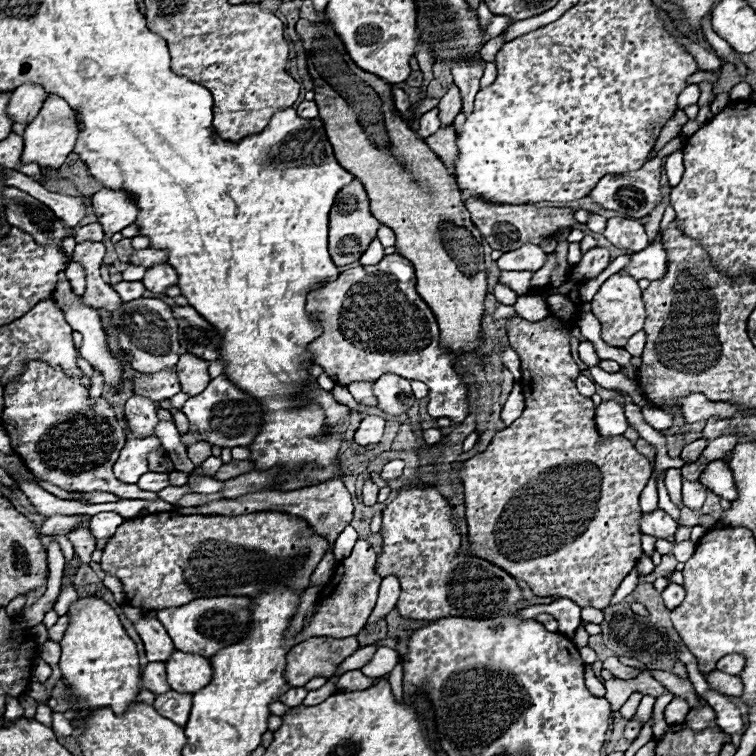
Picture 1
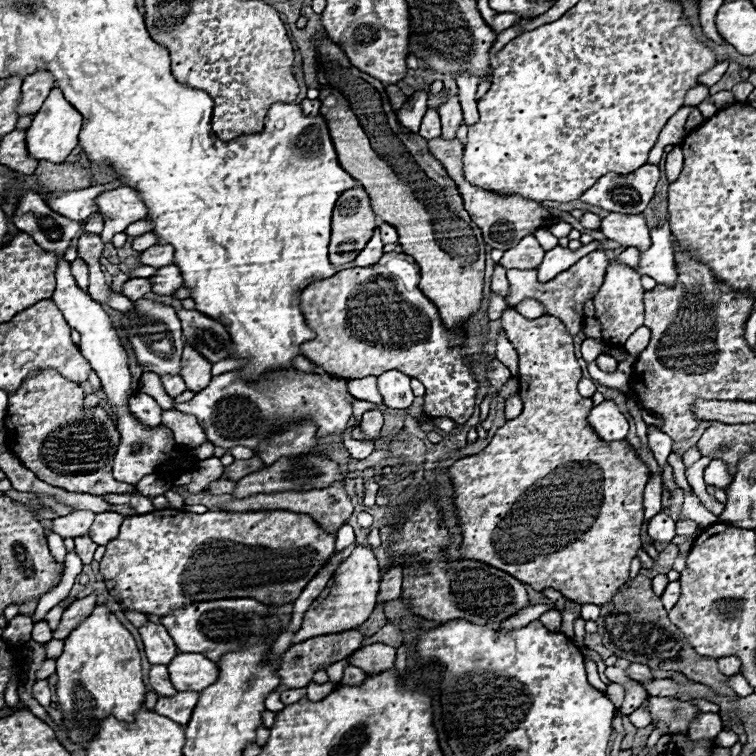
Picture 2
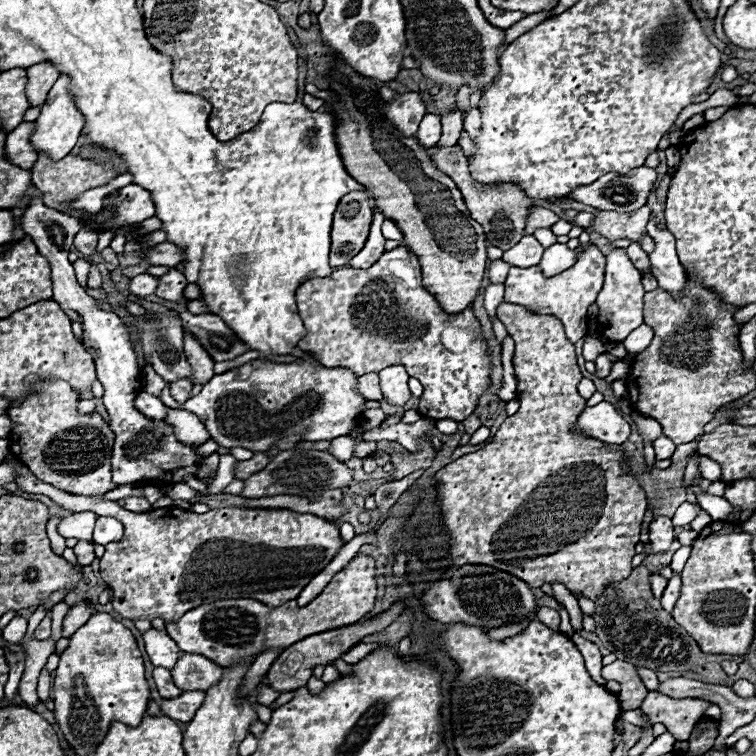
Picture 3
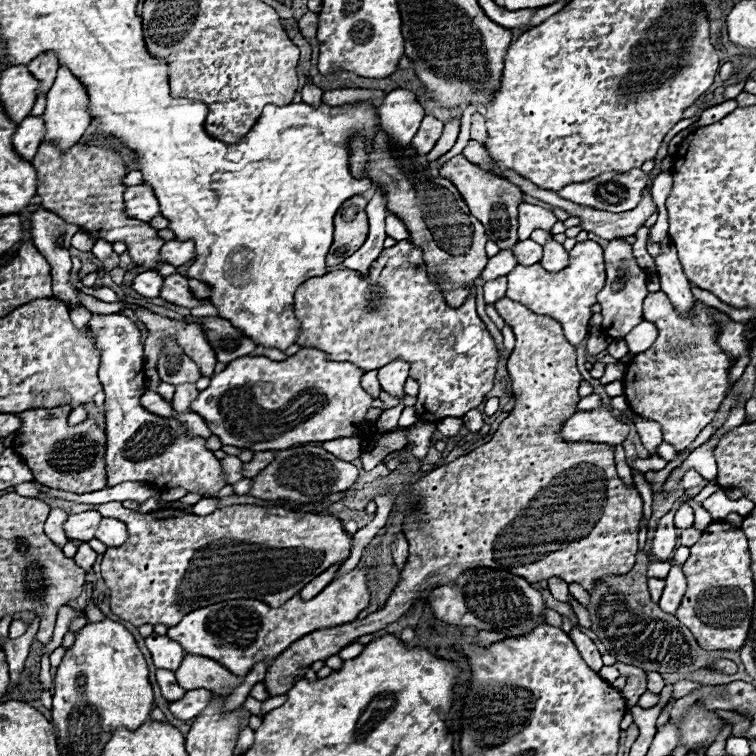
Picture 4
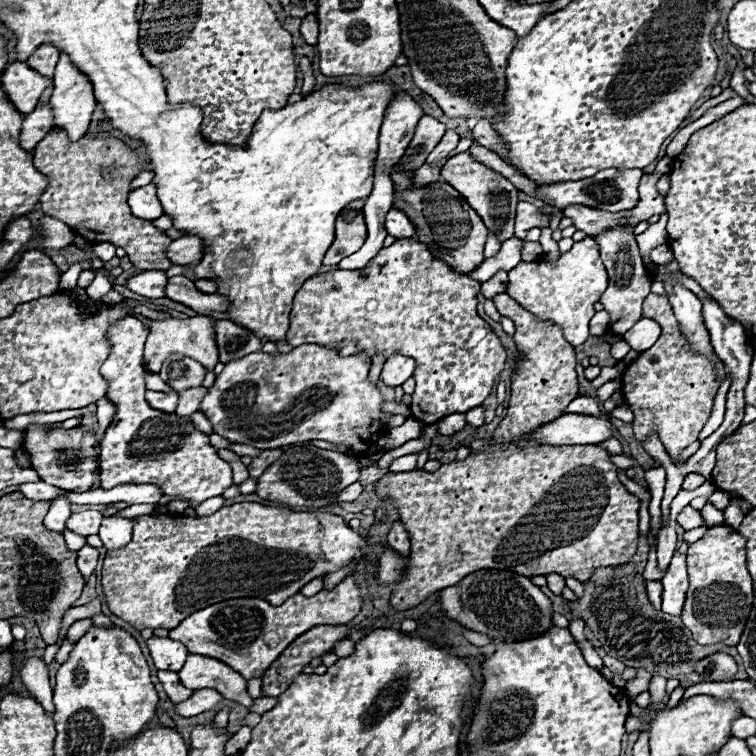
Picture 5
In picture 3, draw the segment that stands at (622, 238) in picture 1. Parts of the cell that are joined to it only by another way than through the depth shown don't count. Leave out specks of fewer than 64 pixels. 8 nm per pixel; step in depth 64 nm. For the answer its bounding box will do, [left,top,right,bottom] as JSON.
[590,206,654,252]

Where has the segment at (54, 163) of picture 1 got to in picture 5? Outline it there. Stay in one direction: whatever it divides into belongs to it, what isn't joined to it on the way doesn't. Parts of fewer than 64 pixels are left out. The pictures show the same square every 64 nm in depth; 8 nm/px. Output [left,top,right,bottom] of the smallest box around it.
[50,54,96,140]

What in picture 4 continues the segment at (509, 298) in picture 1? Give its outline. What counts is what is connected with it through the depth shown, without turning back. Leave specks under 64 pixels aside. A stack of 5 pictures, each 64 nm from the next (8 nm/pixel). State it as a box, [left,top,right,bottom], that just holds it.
[482,248,516,280]

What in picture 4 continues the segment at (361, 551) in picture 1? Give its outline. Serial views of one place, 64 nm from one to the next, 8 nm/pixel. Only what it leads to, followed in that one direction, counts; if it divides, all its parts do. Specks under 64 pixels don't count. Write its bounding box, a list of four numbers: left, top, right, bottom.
[168,564,370,676]

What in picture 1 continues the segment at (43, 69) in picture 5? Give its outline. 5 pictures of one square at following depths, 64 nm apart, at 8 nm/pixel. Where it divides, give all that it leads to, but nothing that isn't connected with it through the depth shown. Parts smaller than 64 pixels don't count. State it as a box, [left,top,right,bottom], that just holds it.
[6,84,44,124]

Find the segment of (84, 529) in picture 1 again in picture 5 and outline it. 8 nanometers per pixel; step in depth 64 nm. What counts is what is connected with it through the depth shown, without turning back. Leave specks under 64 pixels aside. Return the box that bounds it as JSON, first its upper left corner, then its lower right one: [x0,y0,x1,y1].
[76,544,98,578]

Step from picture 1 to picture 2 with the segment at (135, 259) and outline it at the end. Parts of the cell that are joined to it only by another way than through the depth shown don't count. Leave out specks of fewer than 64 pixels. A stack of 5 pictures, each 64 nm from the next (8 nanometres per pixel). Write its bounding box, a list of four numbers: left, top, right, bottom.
[140,246,174,268]

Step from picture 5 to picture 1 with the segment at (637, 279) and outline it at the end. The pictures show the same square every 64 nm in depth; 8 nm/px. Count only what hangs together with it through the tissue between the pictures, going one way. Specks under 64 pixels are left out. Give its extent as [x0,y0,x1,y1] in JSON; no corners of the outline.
[592,274,646,348]

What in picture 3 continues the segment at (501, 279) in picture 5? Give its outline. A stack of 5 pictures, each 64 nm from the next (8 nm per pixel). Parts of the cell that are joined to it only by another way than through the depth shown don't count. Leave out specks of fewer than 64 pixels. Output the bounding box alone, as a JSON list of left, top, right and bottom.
[484,284,504,316]

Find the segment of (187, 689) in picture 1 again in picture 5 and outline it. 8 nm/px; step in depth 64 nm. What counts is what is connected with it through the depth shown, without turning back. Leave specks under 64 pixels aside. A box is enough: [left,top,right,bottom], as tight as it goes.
[178,654,254,708]

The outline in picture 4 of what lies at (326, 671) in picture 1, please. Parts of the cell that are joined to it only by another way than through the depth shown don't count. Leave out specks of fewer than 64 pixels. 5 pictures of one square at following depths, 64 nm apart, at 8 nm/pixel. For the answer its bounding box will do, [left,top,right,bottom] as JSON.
[264,298,642,696]

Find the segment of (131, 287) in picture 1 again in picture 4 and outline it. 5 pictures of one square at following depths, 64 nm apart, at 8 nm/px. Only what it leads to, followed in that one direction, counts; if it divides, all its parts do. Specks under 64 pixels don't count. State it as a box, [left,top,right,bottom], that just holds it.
[132,270,162,298]

